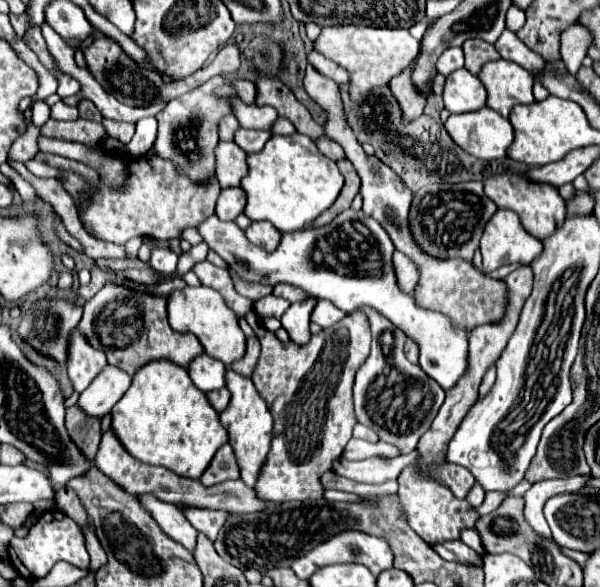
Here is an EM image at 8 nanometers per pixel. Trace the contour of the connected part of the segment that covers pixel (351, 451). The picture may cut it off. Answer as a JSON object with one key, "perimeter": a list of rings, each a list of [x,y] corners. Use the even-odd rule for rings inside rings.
{"perimeter":[[[352,438],[352,440],[348,442],[348,446],[346,446],[346,458],[352,458],[352,460],[370,458],[370,456],[376,456],[376,454],[396,456],[396,448],[392,448],[390,444],[384,444],[384,442],[370,444],[370,442],[358,440],[358,438]]]}

